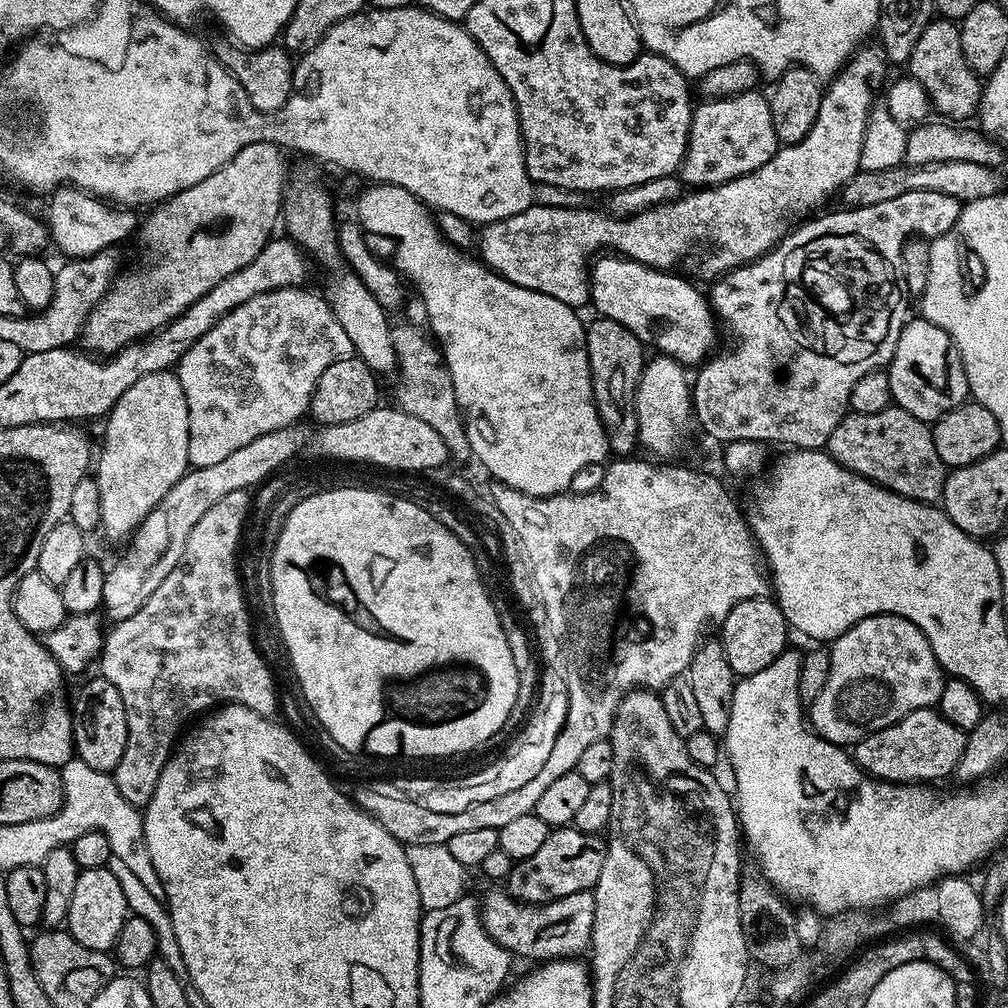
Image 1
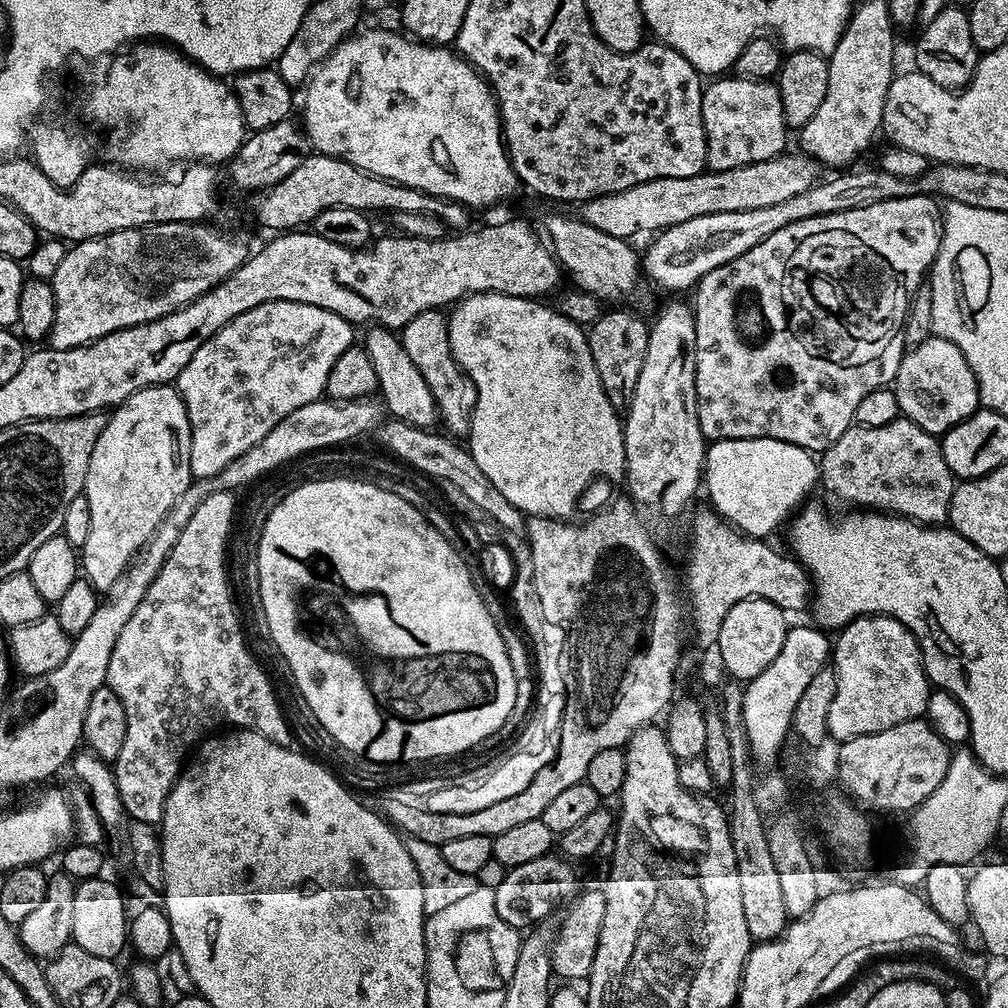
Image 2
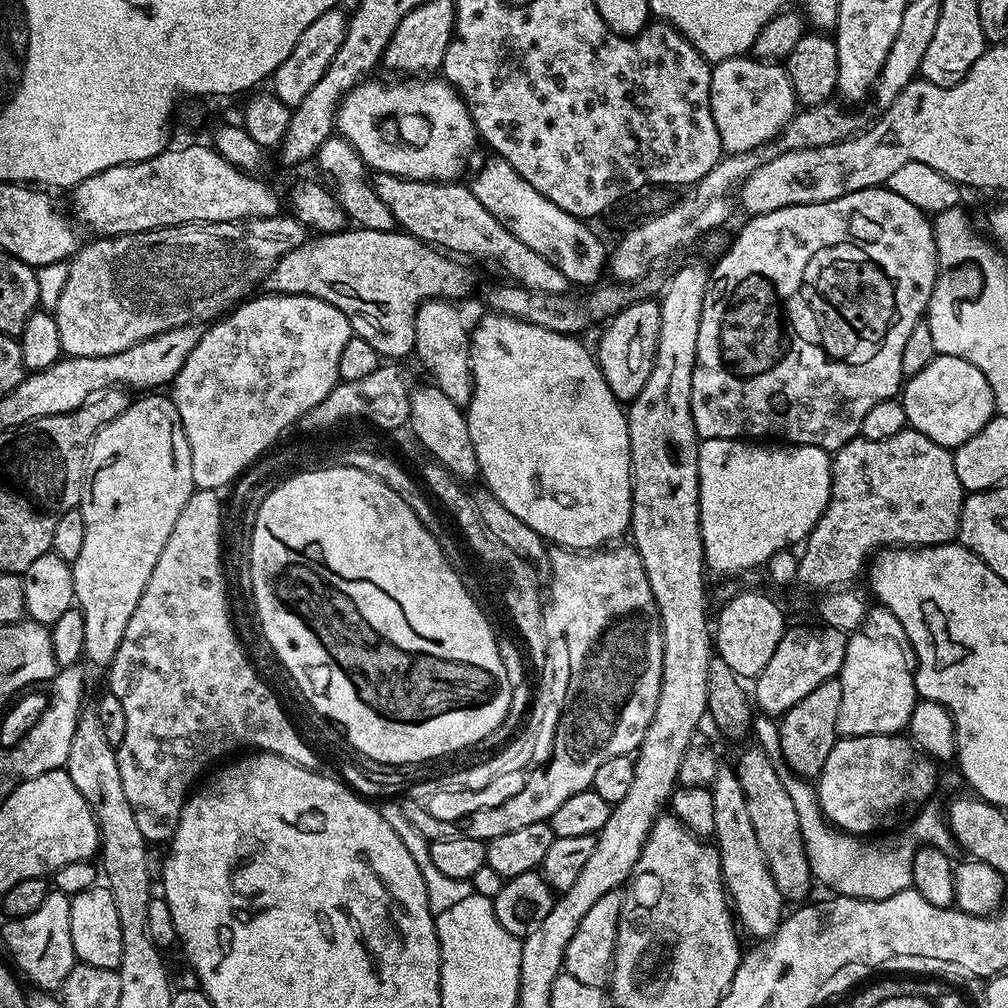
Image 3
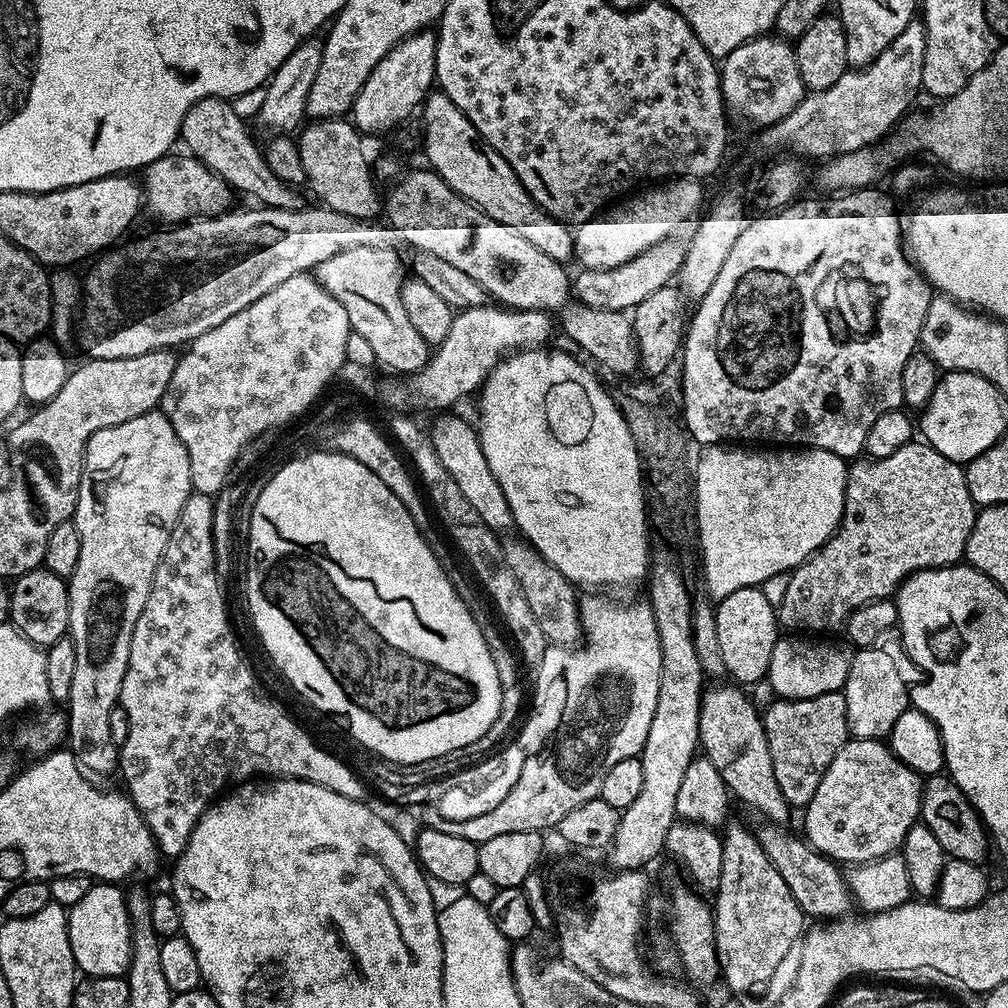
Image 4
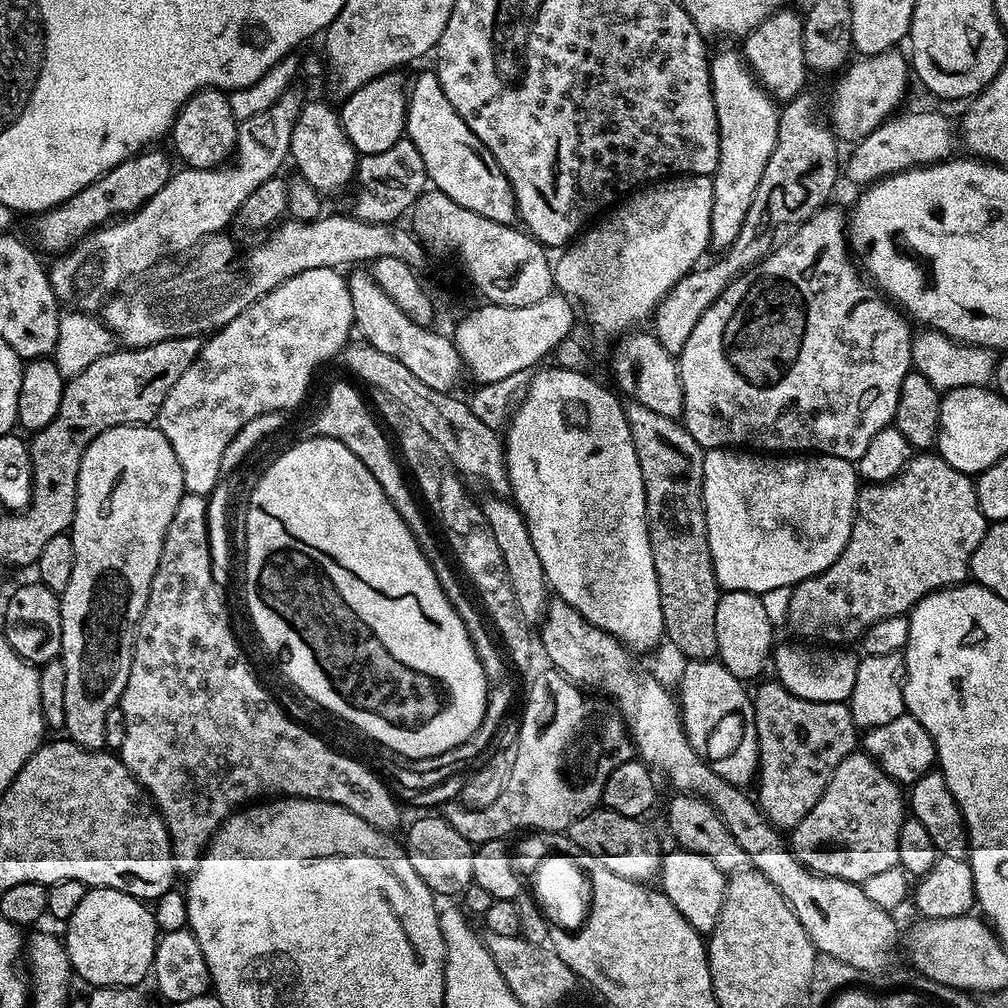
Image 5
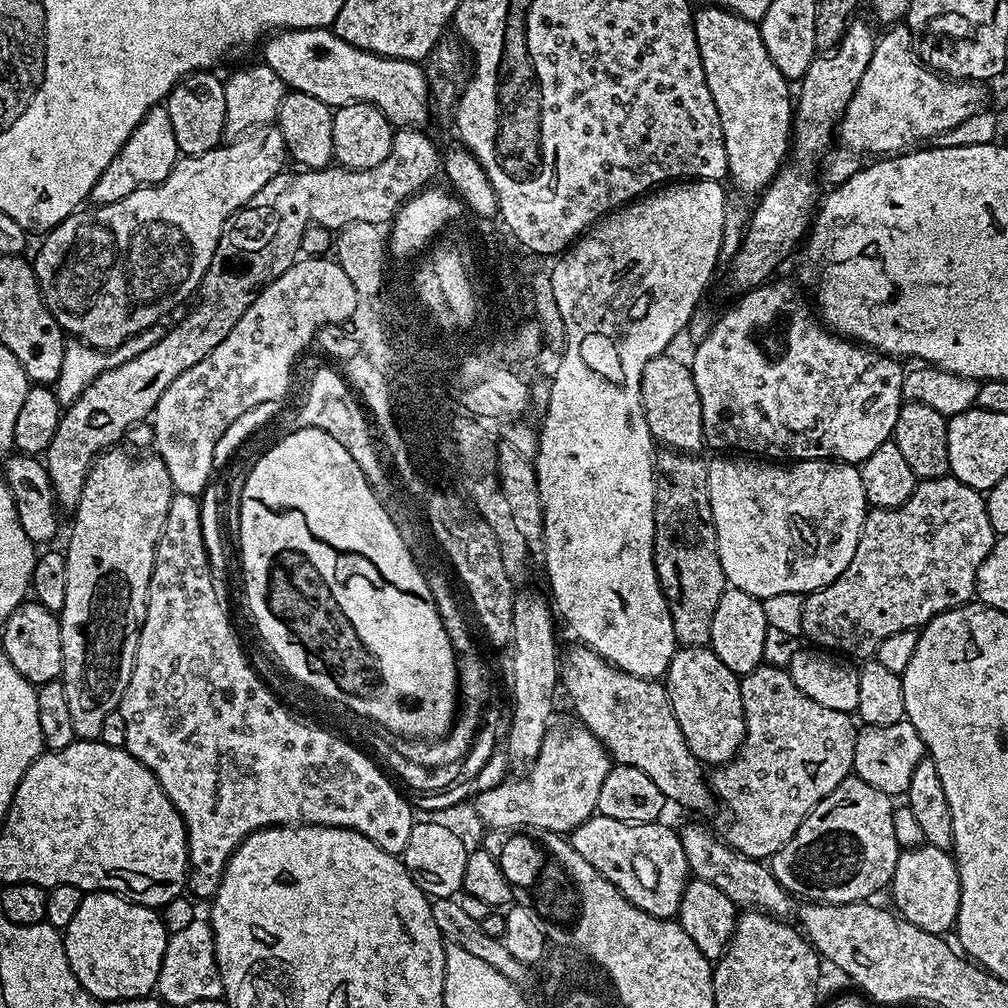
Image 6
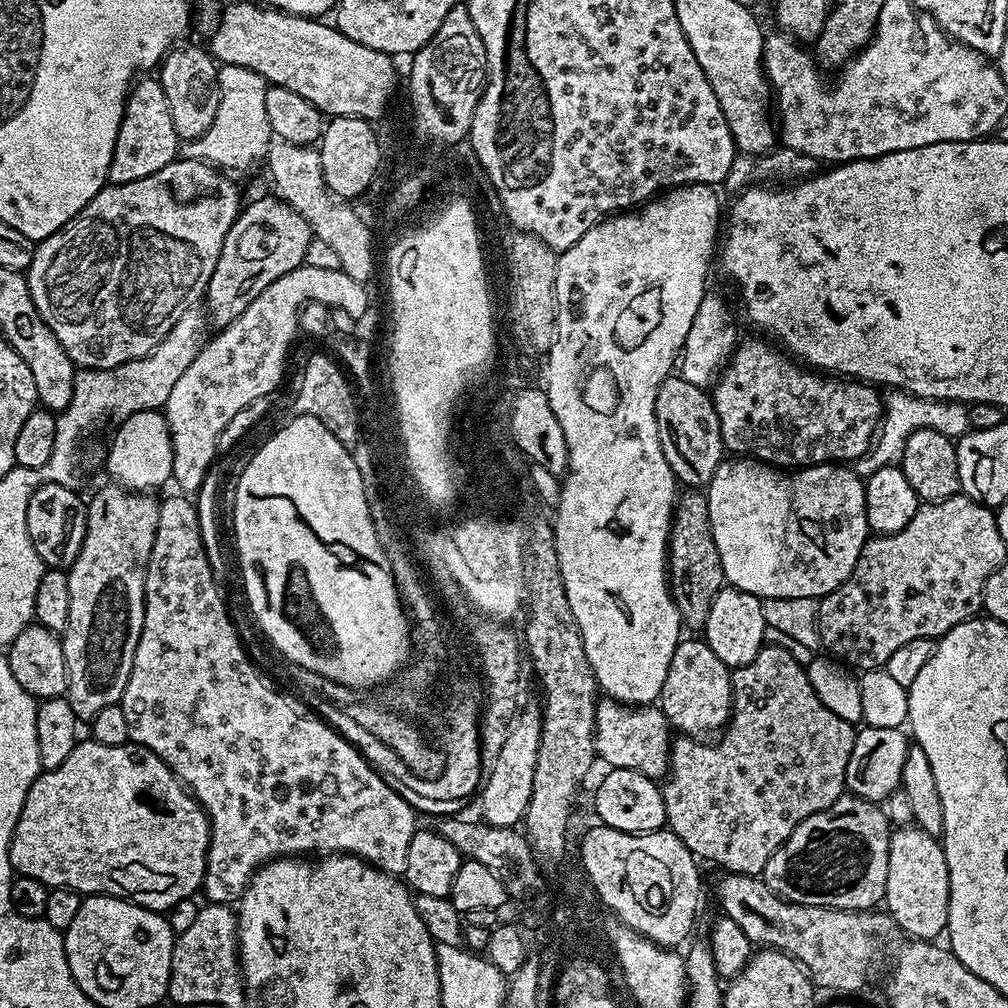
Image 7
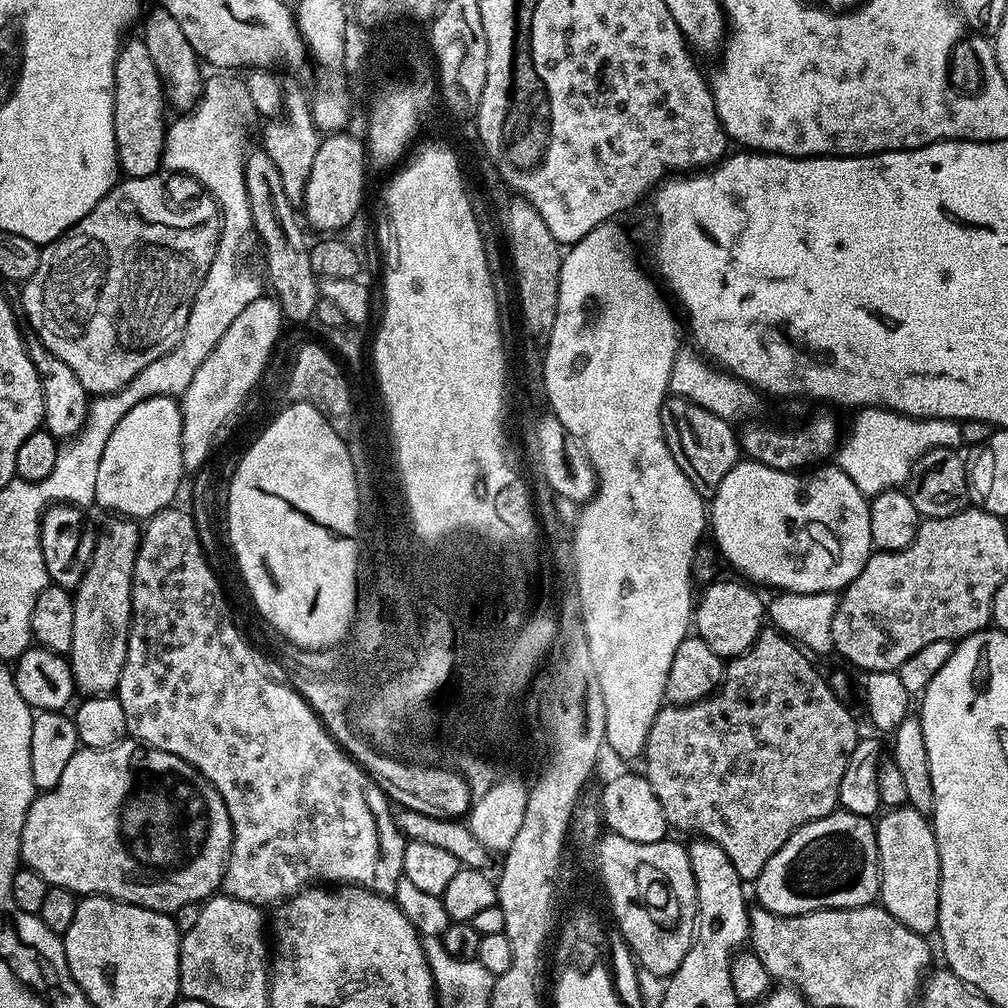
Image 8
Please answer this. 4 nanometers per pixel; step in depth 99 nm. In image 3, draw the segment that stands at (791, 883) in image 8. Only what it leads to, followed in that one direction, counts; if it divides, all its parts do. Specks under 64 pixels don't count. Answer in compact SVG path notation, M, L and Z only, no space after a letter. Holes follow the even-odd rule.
M907 735L845 736L837 739L830 758L820 767L815 785L820 809L833 828L851 836L868 838L883 833L895 820L911 817L927 801L924 799L936 788L935 767Z

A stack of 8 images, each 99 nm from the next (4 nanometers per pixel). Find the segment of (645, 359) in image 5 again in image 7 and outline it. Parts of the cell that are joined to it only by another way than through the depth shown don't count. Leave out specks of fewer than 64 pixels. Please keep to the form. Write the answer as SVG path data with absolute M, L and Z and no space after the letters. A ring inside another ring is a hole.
M670 374L658 390L656 421L662 454L666 454L666 462L677 481L681 485L688 484L684 486L692 490L703 489L714 478L714 470L718 470L721 460L726 456L711 395L705 389L686 382L678 374Z

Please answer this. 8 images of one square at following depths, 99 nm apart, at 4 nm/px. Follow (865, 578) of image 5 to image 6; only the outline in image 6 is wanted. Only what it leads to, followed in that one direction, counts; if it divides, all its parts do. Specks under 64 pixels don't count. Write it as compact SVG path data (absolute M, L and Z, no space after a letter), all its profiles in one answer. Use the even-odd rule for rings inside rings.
M951 474L919 481L914 494L910 494L902 506L872 508L864 518L858 550L854 550L850 566L825 588L804 596L803 639L821 650L831 650L860 662L875 657L878 646L890 638L890 634L911 628L919 630L938 614L969 603L976 596L978 566L986 562L986 554L990 554L996 537L990 526L988 505L981 493Z

